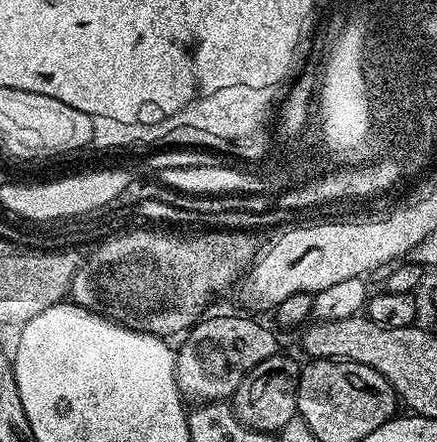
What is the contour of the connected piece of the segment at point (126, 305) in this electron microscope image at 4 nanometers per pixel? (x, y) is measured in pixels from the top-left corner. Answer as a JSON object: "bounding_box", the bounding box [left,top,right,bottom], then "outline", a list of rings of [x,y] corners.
{"bounding_box":[70,228,257,339],"outline":[[[132,228],[126,233],[119,233],[116,237],[109,237],[105,241],[100,241],[90,250],[91,253],[80,264],[79,269],[73,275],[71,280],[70,300],[74,304],[85,307],[94,313],[100,313],[103,317],[108,317],[111,321],[116,321],[119,325],[124,325],[130,329],[136,329],[142,333],[151,333],[155,337],[164,339],[170,338],[170,333],[182,334],[184,331],[190,330],[191,326],[196,324],[204,316],[207,304],[211,301],[211,296],[214,293],[219,293],[231,280],[234,279],[237,273],[242,274],[244,270],[252,264],[253,258],[256,256],[257,248],[255,249],[255,241],[250,237],[252,235],[247,231],[209,231],[204,237],[170,237],[167,233],[154,233],[151,229]]]}

